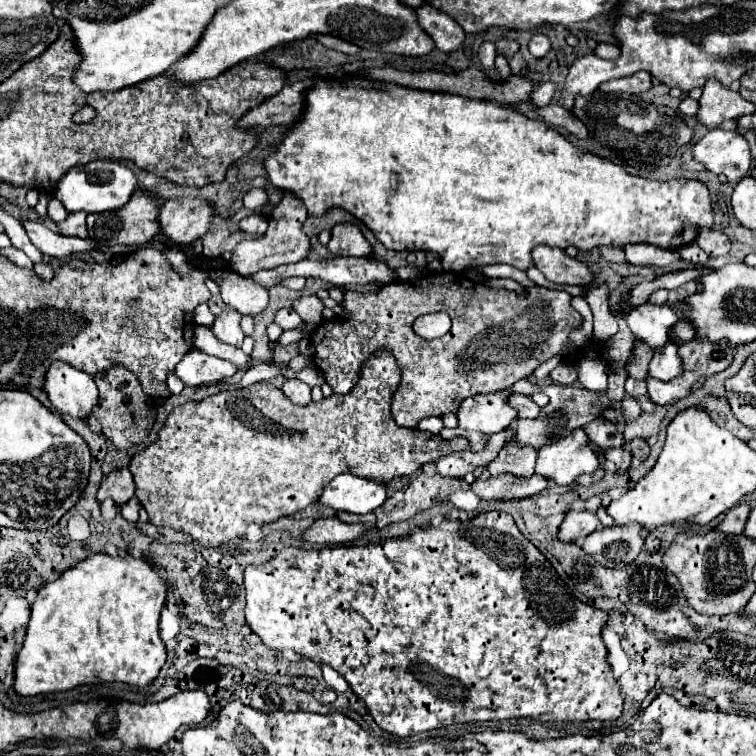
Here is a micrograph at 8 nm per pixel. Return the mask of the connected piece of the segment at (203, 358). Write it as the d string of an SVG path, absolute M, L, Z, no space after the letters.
M194 348L178 362L174 372L186 386L206 386L224 378L232 378L238 368L228 360L204 354Z

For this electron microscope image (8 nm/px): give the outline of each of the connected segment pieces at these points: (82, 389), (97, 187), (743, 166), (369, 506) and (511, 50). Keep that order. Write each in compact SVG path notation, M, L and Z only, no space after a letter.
M62 360L50 364L44 376L44 392L58 412L86 418L98 402L98 388L92 374L76 370Z
M96 160L84 166L74 166L70 168L56 184L54 196L64 204L68 212L104 212L104 210L116 210L128 202L132 192L136 190L138 180L134 172L126 166L120 166L116 162L106 162L106 160Z
M714 128L694 144L694 160L704 162L710 172L724 174L728 182L736 184L748 176L752 152L742 132Z
M354 474L336 476L320 496L324 506L334 510L348 510L354 514L370 514L380 508L388 498L388 486L372 478Z
M500 38L498 42L496 42L496 52L498 54L502 54L502 56L512 56L512 54L516 54L520 50L520 44L516 42L516 40L510 40L510 38Z

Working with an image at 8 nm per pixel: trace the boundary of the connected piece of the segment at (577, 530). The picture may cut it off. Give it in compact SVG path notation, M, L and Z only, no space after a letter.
M570 510L560 524L558 538L564 542L582 542L588 534L592 534L600 526L600 520L590 510Z

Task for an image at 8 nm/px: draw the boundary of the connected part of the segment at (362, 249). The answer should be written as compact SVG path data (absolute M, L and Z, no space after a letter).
M336 224L332 228L332 238L328 242L328 250L338 256L370 256L370 242L364 238L358 226L354 224Z

